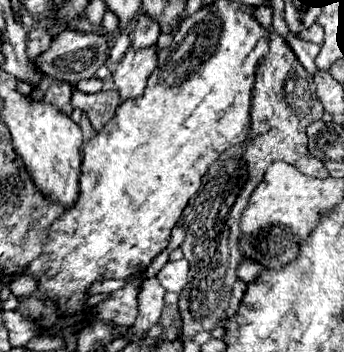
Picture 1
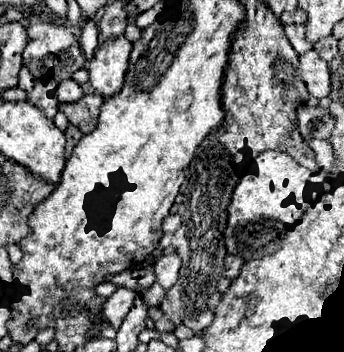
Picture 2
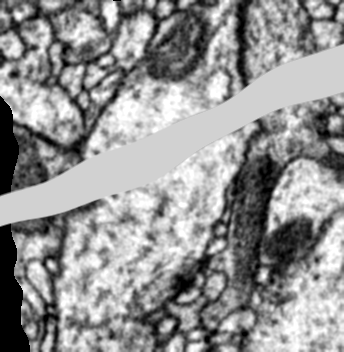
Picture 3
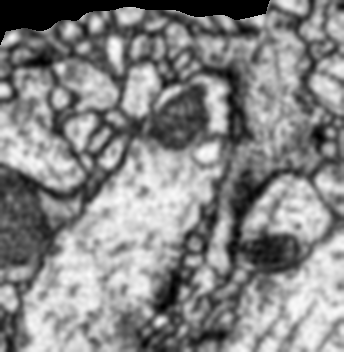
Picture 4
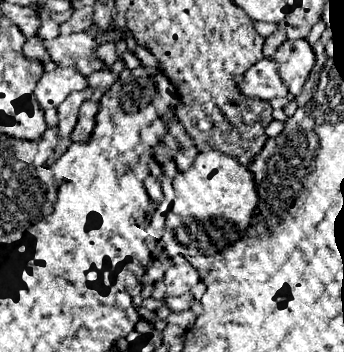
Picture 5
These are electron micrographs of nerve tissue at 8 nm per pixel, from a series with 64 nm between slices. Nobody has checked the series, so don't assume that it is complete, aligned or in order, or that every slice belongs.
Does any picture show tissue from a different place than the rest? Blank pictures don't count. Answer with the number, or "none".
none

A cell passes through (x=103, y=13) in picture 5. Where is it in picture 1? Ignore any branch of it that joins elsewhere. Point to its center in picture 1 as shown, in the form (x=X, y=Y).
(x=133, y=68)

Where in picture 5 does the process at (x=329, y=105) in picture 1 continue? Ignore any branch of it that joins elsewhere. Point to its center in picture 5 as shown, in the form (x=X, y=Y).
(x=261, y=81)

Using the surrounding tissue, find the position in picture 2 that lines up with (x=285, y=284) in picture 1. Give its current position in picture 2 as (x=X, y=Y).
(x=274, y=271)

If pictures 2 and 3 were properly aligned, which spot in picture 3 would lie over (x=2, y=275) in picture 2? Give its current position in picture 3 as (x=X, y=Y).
(x=51, y=298)

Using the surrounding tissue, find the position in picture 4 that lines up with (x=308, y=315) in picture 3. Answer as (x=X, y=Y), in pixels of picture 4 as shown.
(x=295, y=318)

